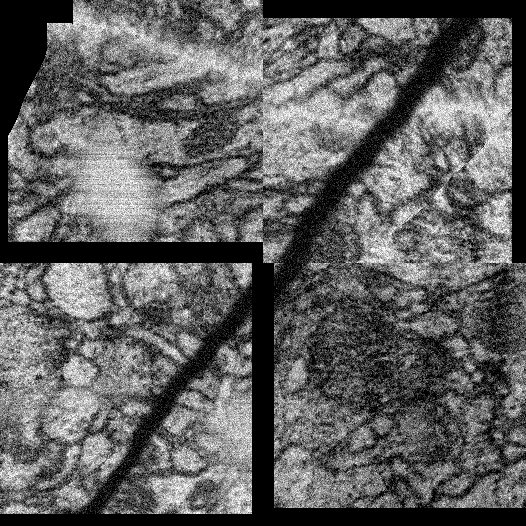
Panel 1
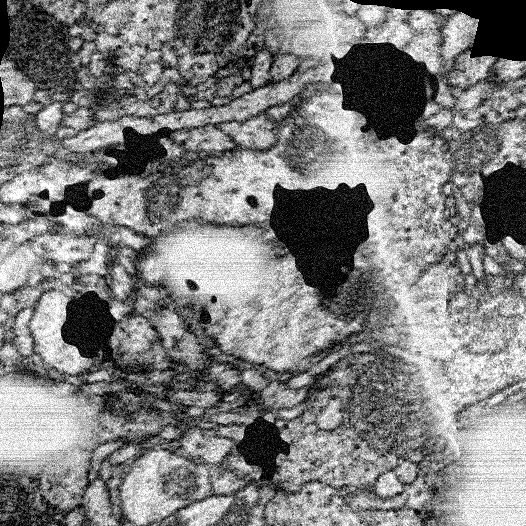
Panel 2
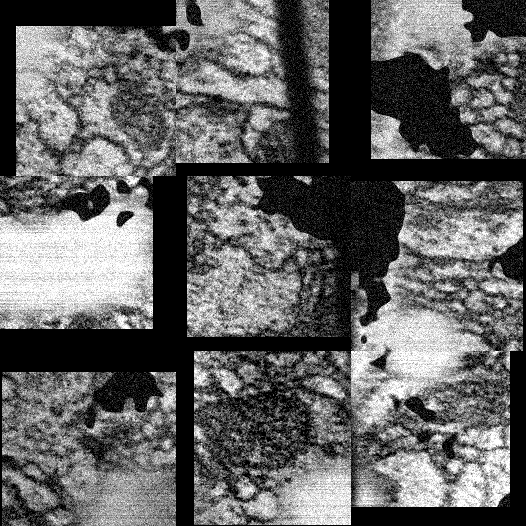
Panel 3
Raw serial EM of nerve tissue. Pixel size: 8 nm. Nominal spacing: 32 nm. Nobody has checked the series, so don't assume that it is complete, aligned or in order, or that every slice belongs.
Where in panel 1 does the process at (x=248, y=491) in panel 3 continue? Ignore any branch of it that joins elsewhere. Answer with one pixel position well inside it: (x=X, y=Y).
(x=381, y=425)

